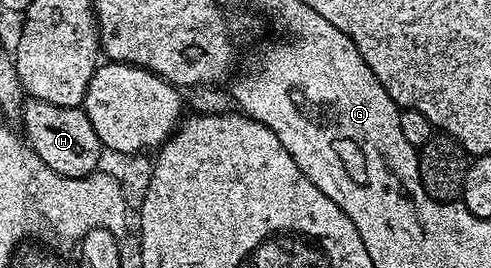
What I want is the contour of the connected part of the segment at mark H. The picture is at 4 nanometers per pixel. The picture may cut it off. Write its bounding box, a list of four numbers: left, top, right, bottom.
[20,100,104,178]

